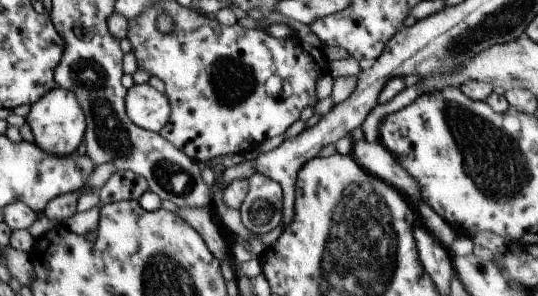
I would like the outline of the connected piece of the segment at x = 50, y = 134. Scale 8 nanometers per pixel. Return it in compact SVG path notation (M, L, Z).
M59 86L54 87L32 104L30 113L25 119L25 123L31 128L34 143L54 156L66 156L77 152L87 127L84 111L75 93Z

